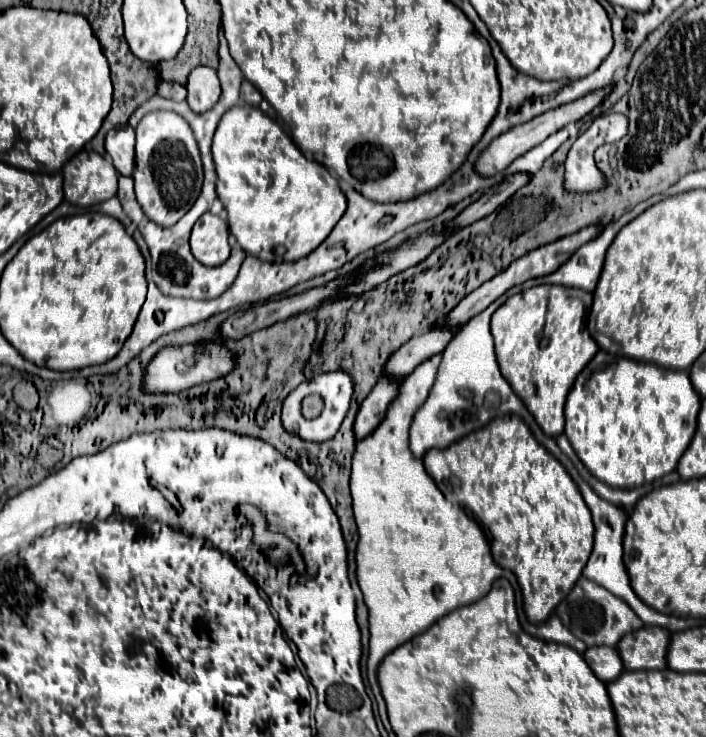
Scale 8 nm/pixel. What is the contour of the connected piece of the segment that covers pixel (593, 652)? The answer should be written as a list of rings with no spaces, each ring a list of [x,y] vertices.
[[[608,646],[588,648],[584,652],[584,660],[592,668],[592,672],[602,682],[606,682],[606,684],[612,682],[612,680],[616,680],[616,676],[620,676],[622,670],[624,670],[624,666],[620,662],[620,654],[616,652],[616,648],[608,648]]]

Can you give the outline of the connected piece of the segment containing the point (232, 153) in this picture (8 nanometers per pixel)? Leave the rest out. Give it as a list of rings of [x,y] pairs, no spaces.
[[[236,104],[230,108],[214,134],[212,156],[218,174],[216,192],[228,214],[228,228],[244,252],[254,254],[264,262],[294,262],[318,248],[332,232],[346,210],[346,196],[338,188],[336,178],[318,162],[308,160],[282,126],[266,116],[260,108]]]

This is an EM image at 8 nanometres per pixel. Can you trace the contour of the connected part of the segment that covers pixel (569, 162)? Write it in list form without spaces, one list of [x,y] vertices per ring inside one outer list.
[[[581,135],[572,145],[566,158],[564,172],[564,192],[574,194],[590,194],[604,190],[608,186],[606,176],[596,166],[594,150],[580,150]]]

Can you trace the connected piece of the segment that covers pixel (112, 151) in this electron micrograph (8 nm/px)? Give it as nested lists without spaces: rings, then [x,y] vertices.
[[[124,124],[106,136],[106,154],[118,174],[130,176],[134,170],[134,128]]]

